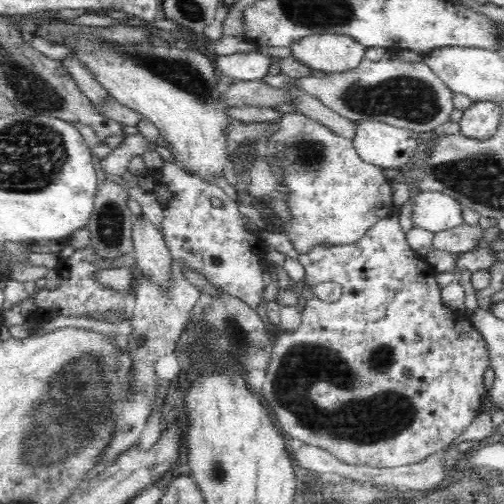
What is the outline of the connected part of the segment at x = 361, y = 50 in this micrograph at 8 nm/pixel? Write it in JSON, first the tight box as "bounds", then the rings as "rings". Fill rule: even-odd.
{"bounds":[291,35,366,73],"rings":[[[346,35],[308,36],[291,47],[292,57],[324,73],[345,72],[364,60],[366,46]]]}

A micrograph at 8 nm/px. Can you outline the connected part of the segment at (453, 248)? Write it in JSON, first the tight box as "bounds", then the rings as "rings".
{"bounds":[432,222,484,256],"rings":[[[464,222],[460,226],[436,232],[432,240],[432,248],[434,251],[448,251],[459,256],[462,253],[472,252],[482,240],[482,236],[484,229],[480,225],[471,226]]]}

